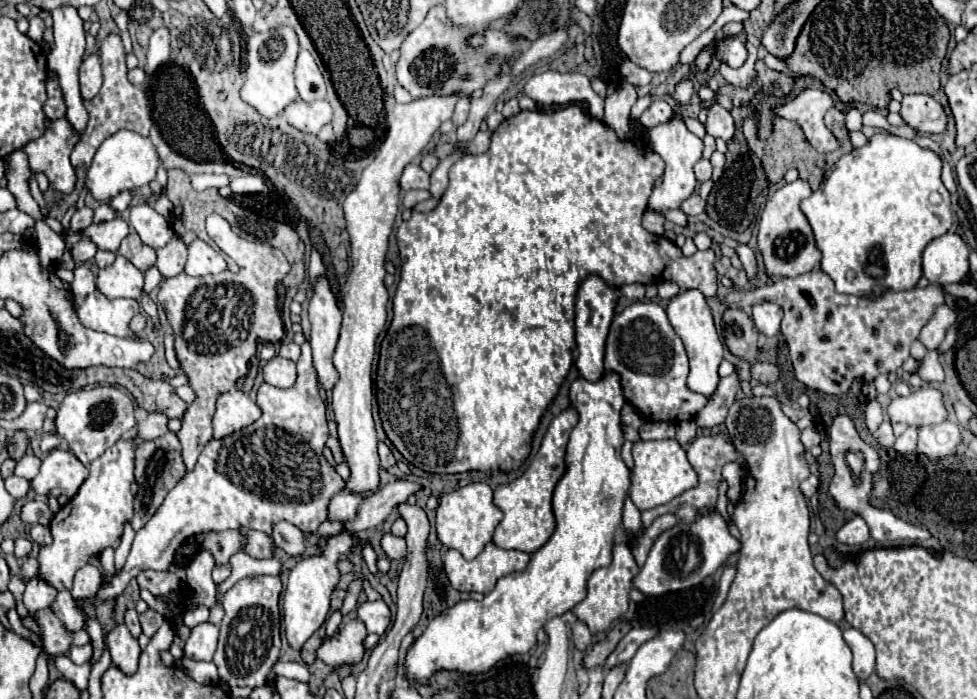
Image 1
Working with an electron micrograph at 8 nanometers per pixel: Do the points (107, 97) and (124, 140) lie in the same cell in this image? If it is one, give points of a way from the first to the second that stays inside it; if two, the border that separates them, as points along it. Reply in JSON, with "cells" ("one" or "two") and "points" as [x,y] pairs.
{"cells":"two","points":[[87,170],[92,165],[93,155],[98,151],[105,137],[110,137],[112,134],[123,129],[137,132],[142,136],[148,135]]}

